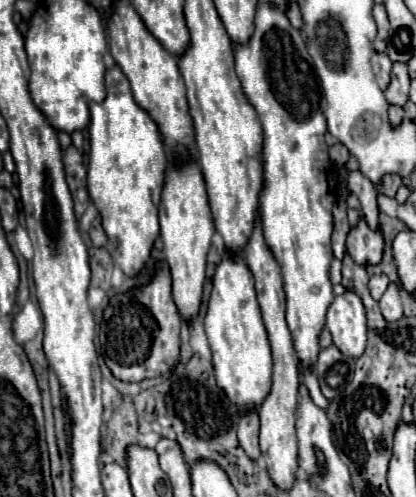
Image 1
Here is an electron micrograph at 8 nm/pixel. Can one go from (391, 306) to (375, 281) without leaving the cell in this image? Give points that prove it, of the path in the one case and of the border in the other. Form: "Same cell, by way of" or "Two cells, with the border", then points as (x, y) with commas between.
Two cells, with the border (379, 301), (391, 283)

